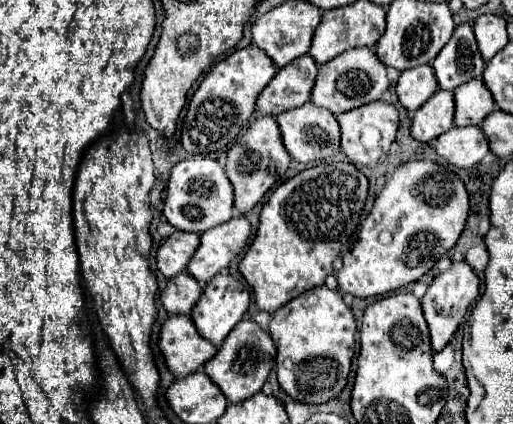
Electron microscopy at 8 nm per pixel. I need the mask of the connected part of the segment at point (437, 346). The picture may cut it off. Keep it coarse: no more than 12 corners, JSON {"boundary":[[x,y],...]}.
{"boundary":[[467,261],[439,273],[421,299],[441,351],[479,297]]}

